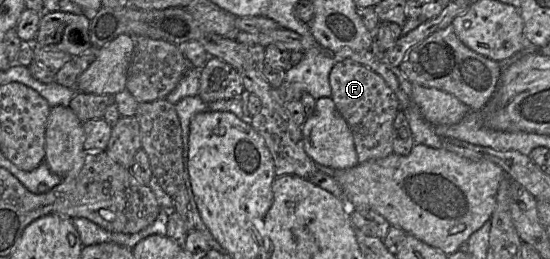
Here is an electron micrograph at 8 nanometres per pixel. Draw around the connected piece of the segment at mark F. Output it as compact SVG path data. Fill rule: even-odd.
M344 59L333 66L329 81L331 99L352 131L358 162L382 159L392 154L393 123L400 106L385 80L369 68L351 59Z

